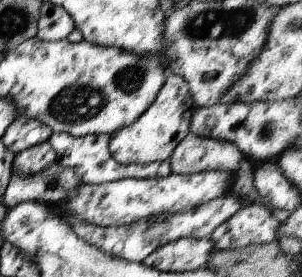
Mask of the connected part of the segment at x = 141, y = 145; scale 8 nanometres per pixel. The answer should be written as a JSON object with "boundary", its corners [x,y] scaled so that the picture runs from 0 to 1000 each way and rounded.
{"boundary":[[[553,264],[550,289],[503,375],[444,440],[371,484],[358,523],[371,570],[407,596],[556,581],[576,534],[626,480],[629,422],[646,390],[616,292],[589,271]]]}

